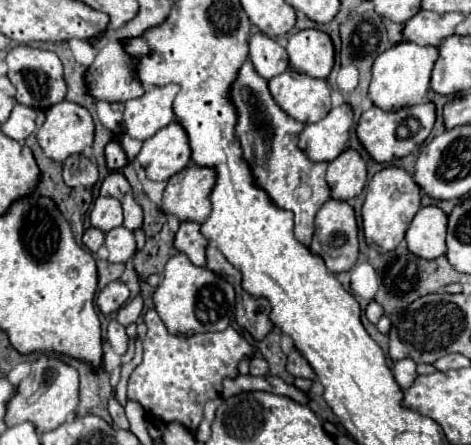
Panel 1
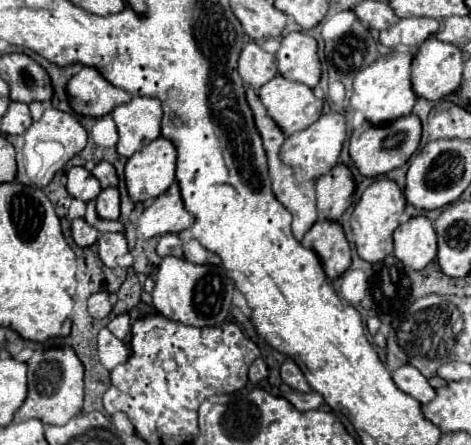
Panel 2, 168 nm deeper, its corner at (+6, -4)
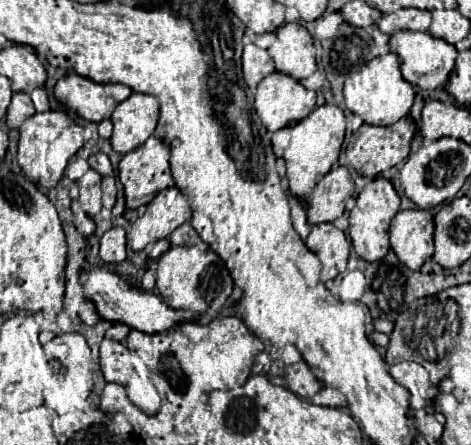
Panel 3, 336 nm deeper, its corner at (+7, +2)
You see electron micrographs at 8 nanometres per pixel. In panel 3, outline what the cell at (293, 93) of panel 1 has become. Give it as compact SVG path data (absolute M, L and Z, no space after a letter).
M274 71L258 83L254 109L268 131L278 131L308 117L316 109L316 93Z

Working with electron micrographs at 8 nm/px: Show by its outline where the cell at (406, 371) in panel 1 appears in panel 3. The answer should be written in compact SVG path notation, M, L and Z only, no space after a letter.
M400 361L390 367L390 375L410 393L410 407L412 409L424 409L432 405L436 395L450 393L454 389L454 383L446 377L438 383L430 381L428 371L414 361Z

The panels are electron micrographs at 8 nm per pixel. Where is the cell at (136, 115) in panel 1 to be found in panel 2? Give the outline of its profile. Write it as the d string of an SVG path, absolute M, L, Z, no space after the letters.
M133 97L129 103L115 107L111 117L119 131L117 153L123 157L131 157L161 135L163 107L159 99Z

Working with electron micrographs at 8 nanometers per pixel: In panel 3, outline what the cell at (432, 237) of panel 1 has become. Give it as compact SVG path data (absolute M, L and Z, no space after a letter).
M400 211L388 229L388 241L396 257L412 271L418 271L432 253L432 223L418 211Z

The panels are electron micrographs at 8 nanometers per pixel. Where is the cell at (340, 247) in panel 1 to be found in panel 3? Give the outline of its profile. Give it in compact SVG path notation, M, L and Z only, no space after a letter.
M328 223L312 225L310 235L304 239L310 251L314 251L322 261L322 281L334 279L338 273L346 271L348 245L340 231Z

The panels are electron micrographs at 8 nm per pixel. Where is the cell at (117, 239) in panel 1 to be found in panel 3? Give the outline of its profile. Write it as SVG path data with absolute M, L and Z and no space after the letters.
M110 227L98 239L100 257L106 263L122 263L126 259L126 231L122 227Z

